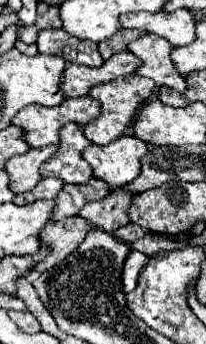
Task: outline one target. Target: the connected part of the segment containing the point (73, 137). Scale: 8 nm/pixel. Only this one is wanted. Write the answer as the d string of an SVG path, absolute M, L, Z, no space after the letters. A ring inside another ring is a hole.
M68 123L60 133L60 149L52 155L40 169L42 177L60 177L66 183L86 183L92 179L92 167L82 157L84 147L90 147L88 139L82 135L82 127Z

